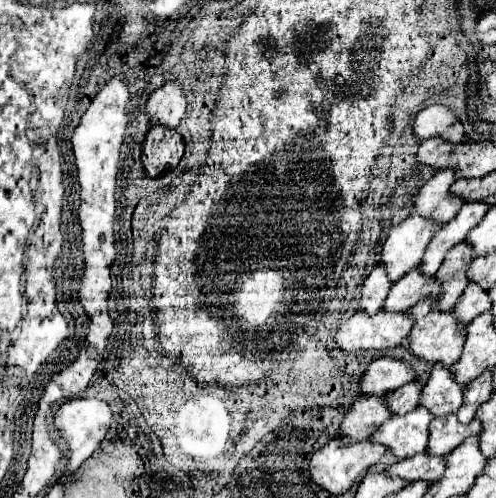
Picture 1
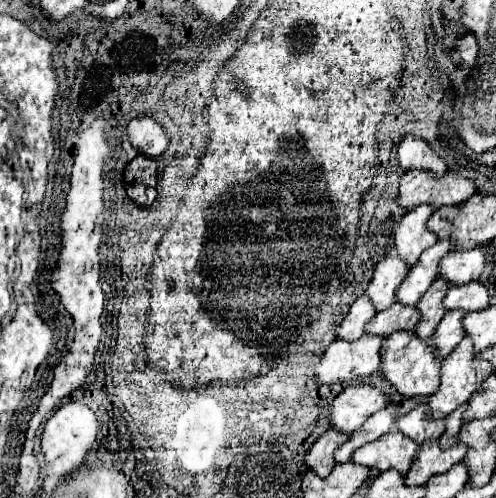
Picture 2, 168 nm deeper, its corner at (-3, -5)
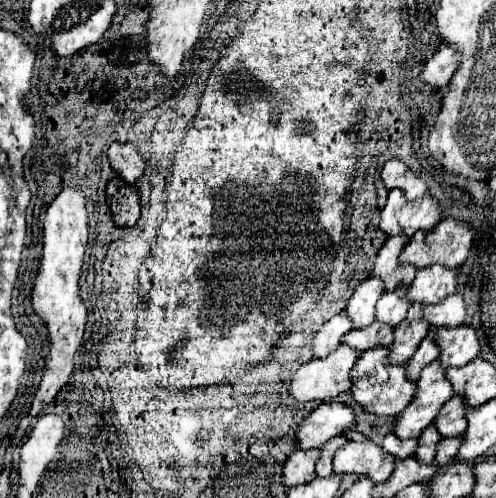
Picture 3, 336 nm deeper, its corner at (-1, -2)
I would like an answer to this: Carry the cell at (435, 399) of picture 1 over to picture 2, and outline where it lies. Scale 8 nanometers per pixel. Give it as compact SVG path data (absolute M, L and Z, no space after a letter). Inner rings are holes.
M420 405L414 411L406 413L404 417L400 417L396 421L396 429L416 443L424 443L428 439L438 439L438 435L444 429L444 419L426 421L426 409L428 409L428 405Z

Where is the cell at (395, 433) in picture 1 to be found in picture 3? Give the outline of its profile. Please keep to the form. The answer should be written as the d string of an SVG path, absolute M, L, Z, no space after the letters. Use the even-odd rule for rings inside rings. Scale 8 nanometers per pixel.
M374 440L350 442L338 448L334 456L334 472L366 474L374 482L384 482L386 478L390 478L394 466L396 458L392 454L386 454Z

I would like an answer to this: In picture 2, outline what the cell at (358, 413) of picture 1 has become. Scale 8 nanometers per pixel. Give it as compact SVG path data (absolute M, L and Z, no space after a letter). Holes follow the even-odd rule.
M326 431L308 451L306 451L306 455L304 455L304 465L310 469L310 471L314 471L316 475L320 475L320 477L324 477L324 475L328 475L330 471L332 471L332 467L334 467L334 457L332 457L332 453L334 453L334 449L340 445L340 443L344 443L348 439L348 435L342 435L342 433L336 433L336 431Z

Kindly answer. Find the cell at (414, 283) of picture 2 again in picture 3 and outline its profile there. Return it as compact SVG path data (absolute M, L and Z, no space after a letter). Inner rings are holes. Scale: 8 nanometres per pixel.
M402 286L402 288L396 288L394 292L384 292L382 298L378 300L376 320L384 322L384 324L398 326L398 324L406 318L408 308L412 306L412 302L406 300L408 288L410 288L410 286Z

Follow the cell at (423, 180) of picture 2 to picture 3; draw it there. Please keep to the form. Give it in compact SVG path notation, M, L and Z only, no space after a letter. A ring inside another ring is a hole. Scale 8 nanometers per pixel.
M394 188L390 190L388 202L380 214L380 226L386 236L392 236L394 232L406 232L410 238L410 234L416 230L430 230L442 220L442 216L442 206L434 196L408 200L402 190Z

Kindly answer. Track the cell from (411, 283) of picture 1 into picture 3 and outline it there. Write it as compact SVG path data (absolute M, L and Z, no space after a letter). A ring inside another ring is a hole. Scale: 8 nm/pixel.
M374 322L366 328L358 328L358 330L350 330L344 338L344 344L350 344L354 348L358 348L360 352L368 350L368 348L376 348L380 344L390 346L394 342L394 328L390 324L380 326L380 322Z

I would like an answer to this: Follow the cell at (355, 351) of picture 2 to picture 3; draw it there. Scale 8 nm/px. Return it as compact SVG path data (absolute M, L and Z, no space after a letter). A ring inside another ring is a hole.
M342 344L324 358L312 358L294 374L290 394L298 402L334 400L340 392L350 390L350 372L356 366L358 356L360 352L356 348Z

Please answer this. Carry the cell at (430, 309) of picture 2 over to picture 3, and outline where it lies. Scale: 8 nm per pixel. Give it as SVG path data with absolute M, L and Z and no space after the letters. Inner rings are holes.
M414 302L410 306L410 312L408 312L406 320L394 328L394 344L390 348L392 350L392 354L390 354L390 362L392 364L408 362L410 356L416 352L418 344L428 334L430 324L424 322L422 308L424 308L424 304Z

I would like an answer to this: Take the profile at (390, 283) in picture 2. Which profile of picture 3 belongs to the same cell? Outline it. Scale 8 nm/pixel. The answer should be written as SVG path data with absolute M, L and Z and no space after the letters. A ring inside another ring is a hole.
M366 278L352 294L346 306L346 314L354 320L354 328L364 328L374 322L376 302L384 294L384 282L380 278Z

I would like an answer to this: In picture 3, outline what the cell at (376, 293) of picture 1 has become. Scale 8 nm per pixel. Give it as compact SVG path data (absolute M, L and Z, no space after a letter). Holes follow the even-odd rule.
M346 312L332 316L314 338L314 356L328 356L330 352L334 352L334 348L342 344L344 334L352 328L352 320L346 316Z

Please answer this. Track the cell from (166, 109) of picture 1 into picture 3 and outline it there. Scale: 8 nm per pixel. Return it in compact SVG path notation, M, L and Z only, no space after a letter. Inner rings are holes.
M114 142L108 148L108 158L112 168L126 180L136 182L144 174L146 156L140 152L140 148L132 142Z

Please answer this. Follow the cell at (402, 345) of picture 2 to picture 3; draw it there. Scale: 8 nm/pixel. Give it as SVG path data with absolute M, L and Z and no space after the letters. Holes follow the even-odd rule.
M390 346L370 348L360 354L354 372L350 372L354 400L378 416L398 416L416 394L416 382L406 378L406 364L390 364L388 354Z

